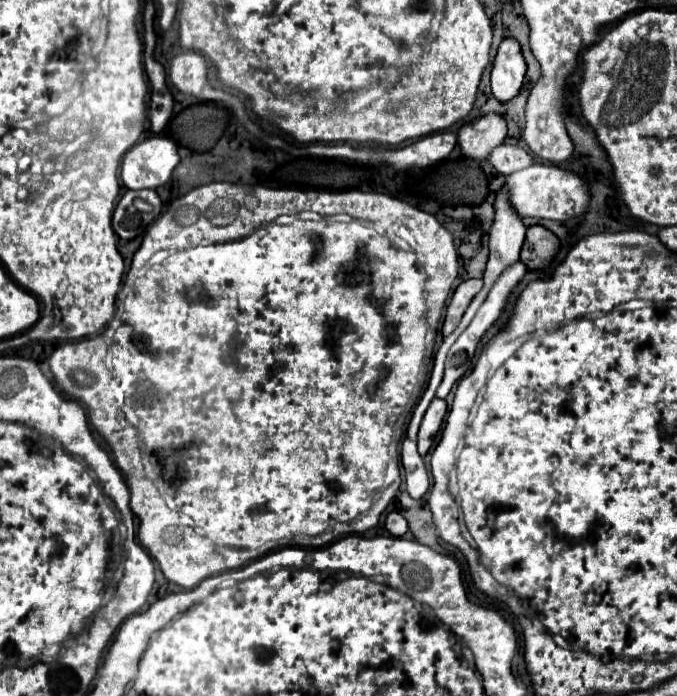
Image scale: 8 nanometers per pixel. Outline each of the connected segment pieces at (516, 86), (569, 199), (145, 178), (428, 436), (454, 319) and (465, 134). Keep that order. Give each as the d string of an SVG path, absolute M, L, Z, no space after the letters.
M504 38L492 68L492 96L506 104L520 94L526 74L526 62L522 50L514 38Z
M532 164L518 172L506 176L504 190L508 194L508 202L512 202L514 210L524 218L542 218L542 220L556 220L564 222L576 216L582 216L588 208L590 194L586 182L568 170L562 170L554 164Z
M170 136L144 138L124 154L122 182L130 190L164 186L178 162L178 146Z
M434 398L432 404L428 406L426 414L424 414L424 420L420 424L420 432L418 432L418 452L420 456L426 456L426 452L432 448L438 432L440 432L440 426L444 422L444 416L446 416L446 400L440 400L440 398Z
M464 280L456 288L456 292L446 308L446 318L444 318L444 326L442 326L444 336L450 336L454 332L454 328L460 324L460 320L468 308L470 300L480 292L480 288L482 288L482 280Z
M488 114L474 124L464 124L458 132L458 144L464 158L486 162L496 146L506 138L506 120L498 114Z

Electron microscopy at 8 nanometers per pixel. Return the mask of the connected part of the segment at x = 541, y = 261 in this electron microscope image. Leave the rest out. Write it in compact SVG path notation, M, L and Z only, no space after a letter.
M530 226L524 240L524 252L520 260L528 270L546 270L560 250L560 240L544 226Z

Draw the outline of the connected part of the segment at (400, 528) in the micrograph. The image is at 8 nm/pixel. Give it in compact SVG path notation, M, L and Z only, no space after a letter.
M390 512L386 516L386 528L392 536L404 536L408 530L408 522L404 516L400 516L398 512Z

